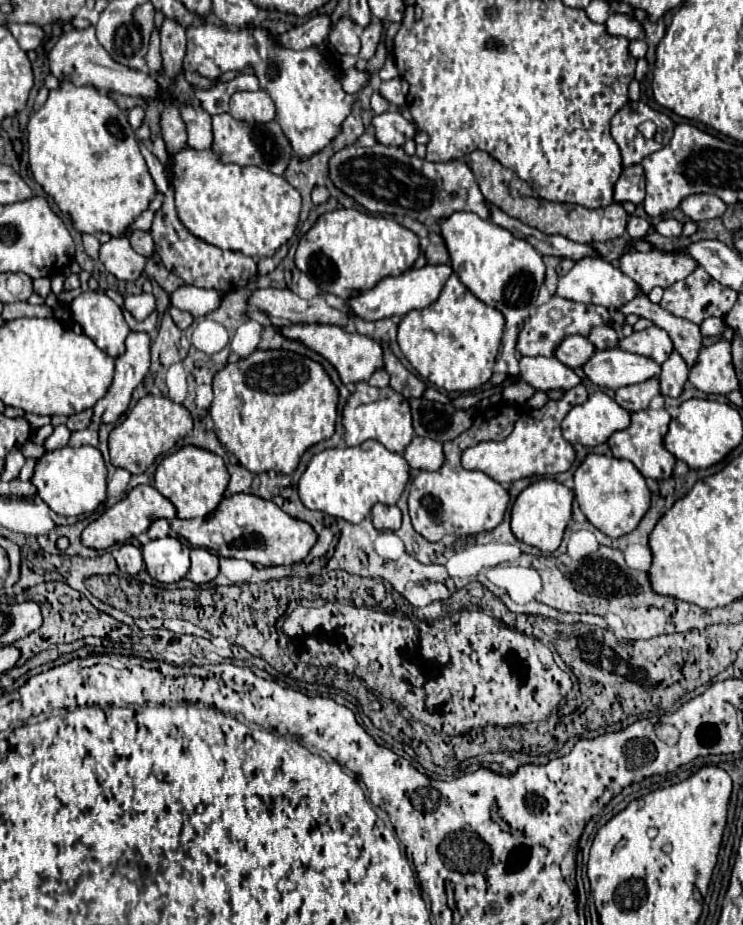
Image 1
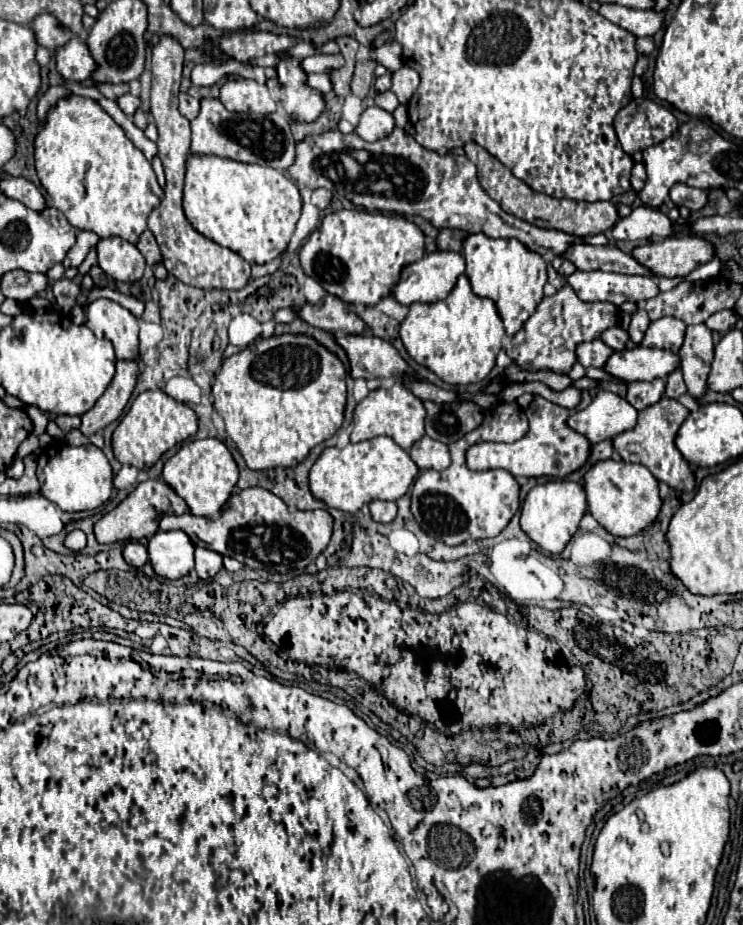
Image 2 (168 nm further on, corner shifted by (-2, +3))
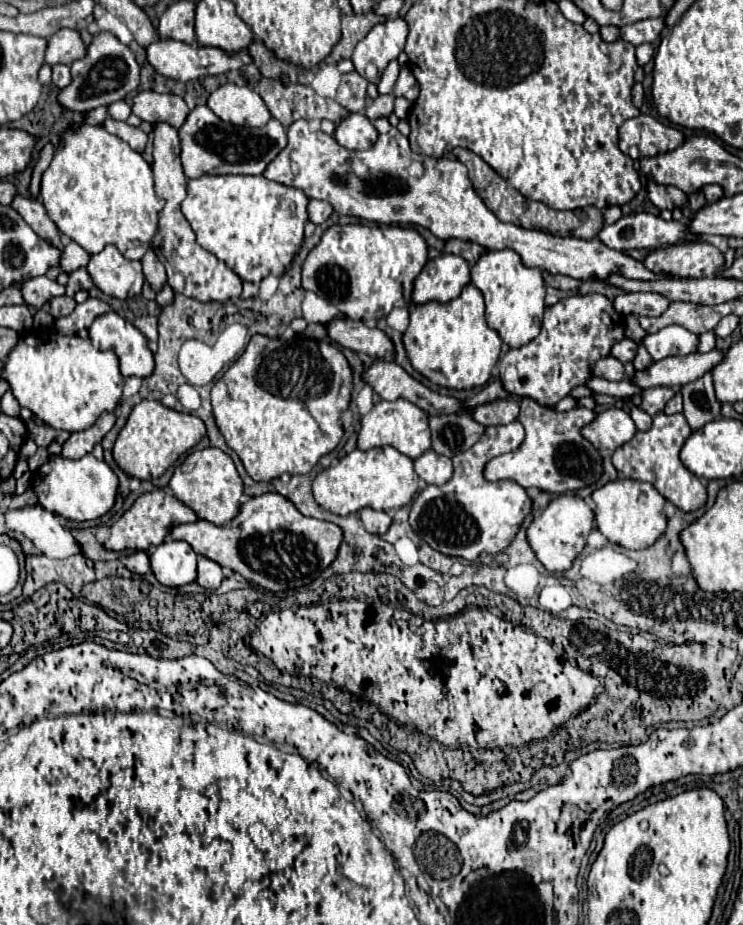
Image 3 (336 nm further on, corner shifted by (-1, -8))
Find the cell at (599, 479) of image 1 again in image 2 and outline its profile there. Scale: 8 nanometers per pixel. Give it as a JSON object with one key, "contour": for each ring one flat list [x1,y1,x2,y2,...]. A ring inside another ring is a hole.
{"contour":[[600,460,584,474,584,490,588,498,588,512,612,536,634,536,650,526,662,506,658,496,658,480,642,464,624,460]]}

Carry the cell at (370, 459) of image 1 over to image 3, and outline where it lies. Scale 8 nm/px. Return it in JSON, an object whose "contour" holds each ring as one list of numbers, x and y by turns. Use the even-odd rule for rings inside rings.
{"contour":[[389,445,375,447,369,451,355,449,329,469,321,471,313,481,315,501,323,509,343,517,349,513,357,513,363,507,371,507,385,513,397,511,407,503,411,503,417,489,419,489,419,475,413,469,413,461]]}

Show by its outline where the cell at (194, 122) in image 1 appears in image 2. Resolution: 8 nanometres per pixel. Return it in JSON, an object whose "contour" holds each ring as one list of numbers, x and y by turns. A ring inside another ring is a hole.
{"contour":[[180,94,180,114,188,120,196,118,196,114,200,114,200,100,190,94]]}

